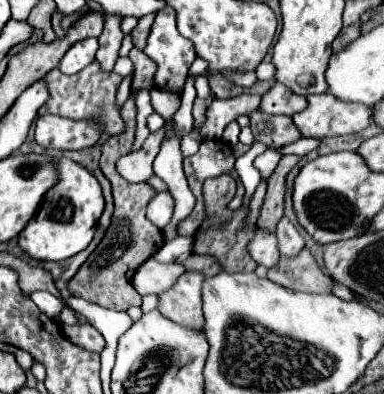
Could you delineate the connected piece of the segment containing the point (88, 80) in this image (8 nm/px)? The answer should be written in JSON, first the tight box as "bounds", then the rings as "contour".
{"bounds":[38,62,124,136],"contour":[[[92,62],[82,72],[74,74],[74,76],[64,76],[58,68],[54,68],[42,80],[46,80],[46,88],[50,88],[48,90],[50,98],[40,106],[40,110],[38,110],[40,114],[56,114],[62,118],[72,118],[72,120],[100,114],[104,120],[102,124],[104,124],[108,136],[124,134],[124,120],[122,120],[120,110],[116,106],[116,92],[118,92],[118,86],[122,82],[122,76],[118,76],[114,72],[104,72],[100,68],[100,64]]]}

